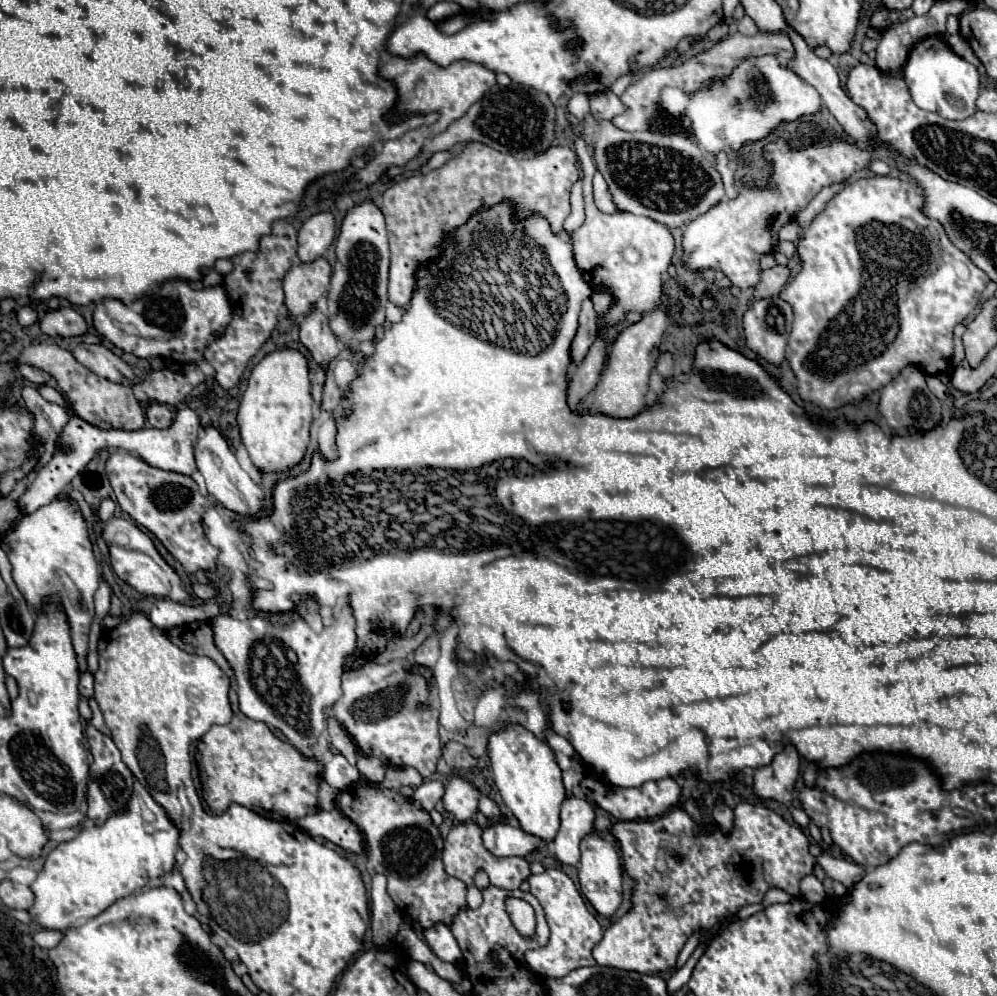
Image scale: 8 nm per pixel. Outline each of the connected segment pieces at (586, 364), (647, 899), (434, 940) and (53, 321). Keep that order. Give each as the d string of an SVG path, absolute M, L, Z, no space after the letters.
M604 330L598 332L598 338L596 338L594 346L590 348L588 356L584 358L584 362L570 376L566 402L568 402L572 412L582 410L582 402L594 390L594 386L598 384L598 378L600 378L600 372L602 372L602 366L604 366L604 358L606 358L602 336L604 336Z
M742 802L734 808L734 830L730 836L724 836L716 824L708 824L708 830L710 832L702 832L700 826L680 808L674 808L650 822L614 824L614 836L620 846L624 870L636 880L636 888L632 896L632 910L606 928L602 940L594 946L592 956L596 964L640 974L656 974L674 968L678 952L694 930L708 930L724 916L736 914L742 906L762 902L770 888L782 888L792 898L800 896L798 882L806 874L812 874L816 858L808 852L808 838L798 826L788 824L766 806Z
M436 924L430 930L424 930L424 938L428 940L432 952L444 960L444 962L458 962L462 958L460 946L456 942L456 938L452 936L450 928L444 924Z
M60 308L60 310L48 312L40 322L40 326L42 326L42 332L46 332L48 336L60 336L60 338L82 336L88 330L84 318L72 308Z

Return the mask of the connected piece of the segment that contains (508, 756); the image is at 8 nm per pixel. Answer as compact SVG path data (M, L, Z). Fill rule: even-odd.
M508 724L488 736L488 758L498 792L518 818L522 830L542 840L552 840L560 828L560 804L566 798L566 792L562 770L558 768L550 746L522 724Z

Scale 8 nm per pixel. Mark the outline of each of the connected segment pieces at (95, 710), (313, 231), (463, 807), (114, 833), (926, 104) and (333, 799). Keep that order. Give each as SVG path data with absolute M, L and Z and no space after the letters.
M90 698L90 708L92 708L92 726L96 728L96 730L100 730L100 732L104 732L106 736L112 738L110 730L106 728L106 724L104 724L104 718L102 718L102 712L100 712L100 708L98 708L98 704L96 704L96 700L94 698Z
M328 212L308 218L298 232L298 260L310 264L322 258L336 234L334 218Z
M452 776L444 792L444 808L454 814L460 822L470 820L476 814L480 790L462 776Z
M134 780L134 790L126 810L112 814L102 826L80 830L74 840L58 844L48 854L38 878L30 884L34 904L28 914L40 928L60 932L98 916L118 898L158 884L176 864L178 838L180 830L168 818L166 810L162 810L148 790Z
M926 38L914 46L910 58L902 70L906 78L912 100L928 112L936 112L948 120L962 120L976 112L976 98L980 92L980 74L978 70L954 54L944 38Z
M324 780L320 782L320 790L318 790L318 800L320 800L320 808L324 810L332 810L338 806L338 790L328 786Z

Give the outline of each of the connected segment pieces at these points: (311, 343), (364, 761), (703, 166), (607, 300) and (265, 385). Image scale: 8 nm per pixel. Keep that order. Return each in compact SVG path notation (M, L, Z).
M312 310L312 314L302 318L300 342L308 348L308 352L312 354L312 360L324 370L342 350L342 346L334 338L332 330L328 328L328 318L324 314L320 314L318 310Z
M366 756L358 760L356 767L370 782L382 781L387 770L387 766L382 761Z
M566 112L566 118L574 136L580 136L590 148L592 160L602 172L618 210L654 218L654 222L662 222L670 228L680 228L726 200L722 178L714 162L686 136L670 130L624 132L610 122L596 120L592 114L578 120L574 114Z
M596 290L596 292L598 292L598 294L590 298L590 300L594 302L594 310L596 310L596 312L606 312L606 310L612 306L612 298L606 296L604 290Z
M286 348L272 352L252 370L236 420L240 440L248 450L254 468L264 474L288 472L304 460L312 424L312 406L308 362L298 350Z

